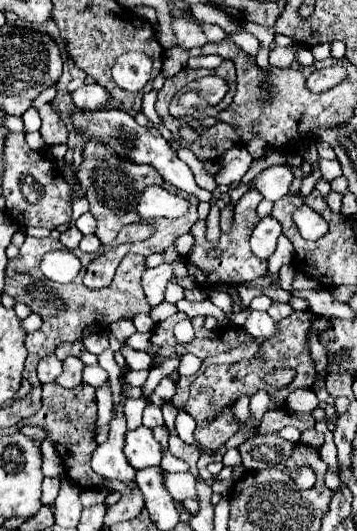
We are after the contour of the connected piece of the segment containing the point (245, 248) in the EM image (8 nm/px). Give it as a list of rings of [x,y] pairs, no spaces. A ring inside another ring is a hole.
[[[249,189],[235,205],[235,217],[233,217],[233,227],[227,231],[227,233],[221,233],[221,239],[215,243],[215,245],[209,245],[205,239],[203,239],[203,233],[193,233],[197,241],[195,249],[191,251],[189,255],[189,263],[187,269],[191,273],[191,277],[197,281],[197,285],[201,287],[213,287],[213,285],[225,285],[225,283],[237,283],[237,281],[245,281],[245,279],[255,279],[255,277],[261,277],[265,275],[267,271],[267,261],[259,259],[253,255],[251,247],[249,247],[249,237],[255,229],[255,225],[259,223],[259,217],[255,213],[259,201],[263,199],[263,195],[257,191],[257,189]],[[209,249],[219,249],[221,255],[219,257],[209,257],[207,251]]]

